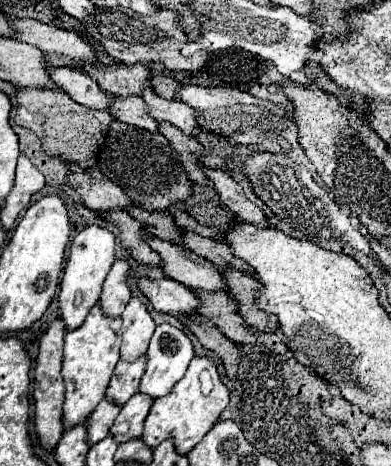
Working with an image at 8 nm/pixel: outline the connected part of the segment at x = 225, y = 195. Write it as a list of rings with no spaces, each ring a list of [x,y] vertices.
[[[204,168],[206,176],[212,180],[220,200],[234,212],[240,216],[240,220],[244,222],[250,222],[254,226],[262,226],[262,228],[268,228],[270,222],[266,218],[266,214],[262,212],[262,208],[258,208],[256,204],[252,204],[246,194],[242,192],[242,186],[232,180],[230,174],[222,172],[222,170],[212,170],[212,168]]]

